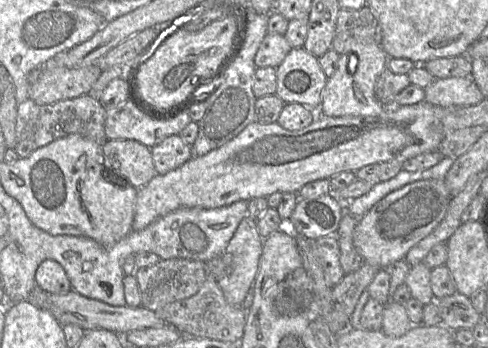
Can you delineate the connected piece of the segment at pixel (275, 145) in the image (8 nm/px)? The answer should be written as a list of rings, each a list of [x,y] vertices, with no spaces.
[[[425,101],[406,106],[385,106],[383,114],[376,117],[323,115],[318,121],[299,130],[287,130],[278,123],[253,121],[237,136],[207,154],[192,157],[178,168],[164,175],[155,175],[145,186],[138,190],[132,230],[140,231],[158,218],[183,207],[219,208],[234,202],[249,201],[258,197],[267,198],[275,192],[298,193],[307,183],[330,179],[344,172],[356,172],[364,166],[405,160],[417,155],[438,151],[442,141],[443,117],[448,111]]]

